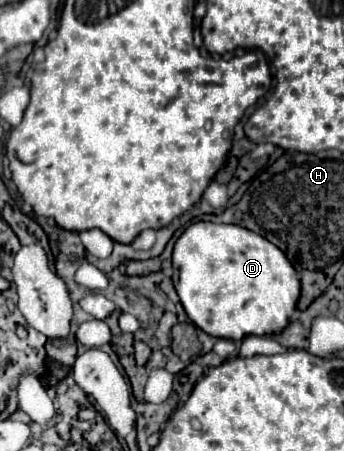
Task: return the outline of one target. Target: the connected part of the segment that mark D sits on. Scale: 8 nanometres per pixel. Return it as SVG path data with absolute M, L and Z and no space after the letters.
M197 221L189 225L175 241L173 267L177 271L175 289L187 317L207 335L221 339L239 341L245 335L265 335L283 331L289 323L289 315L295 311L301 293L299 277L283 255L283 251L261 235L239 225L221 225L211 221Z

